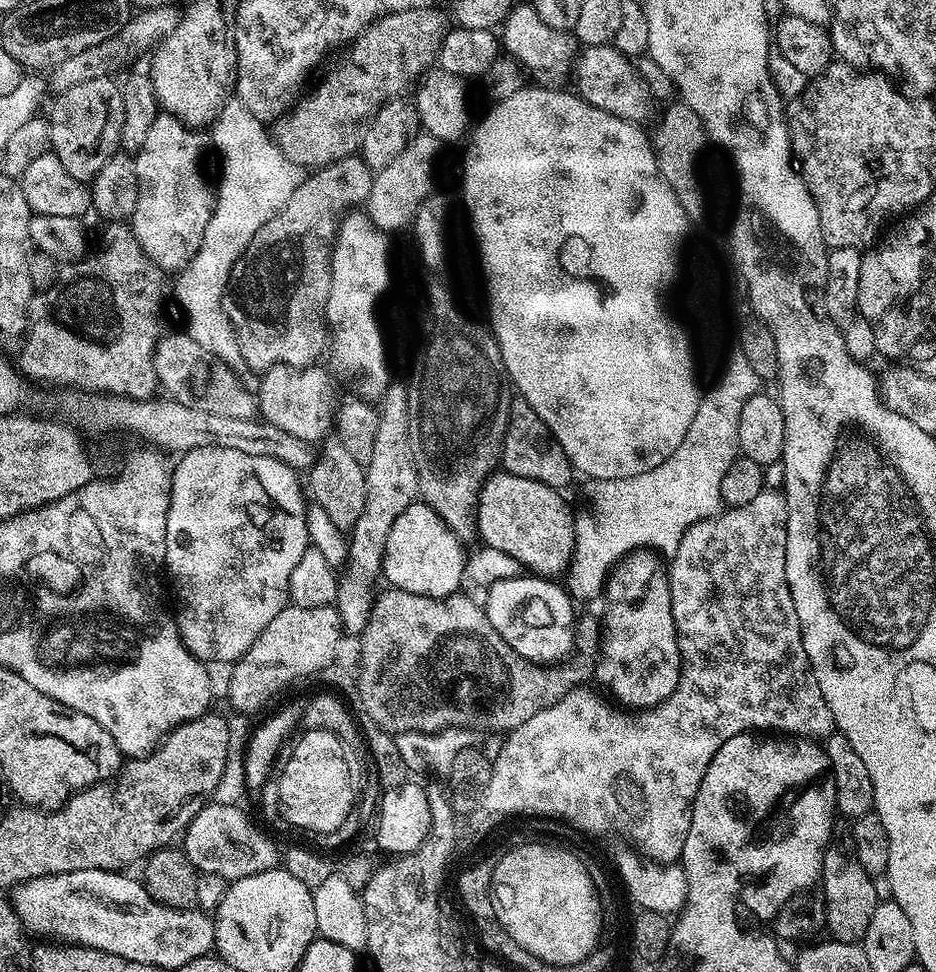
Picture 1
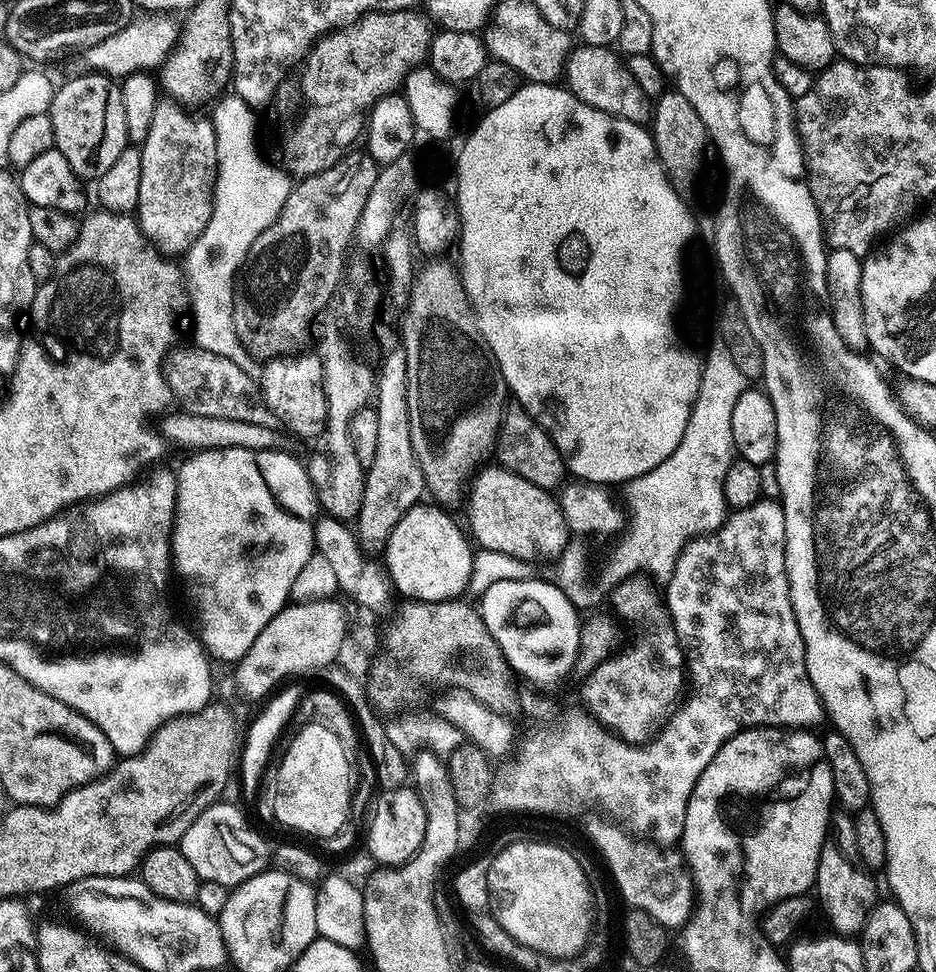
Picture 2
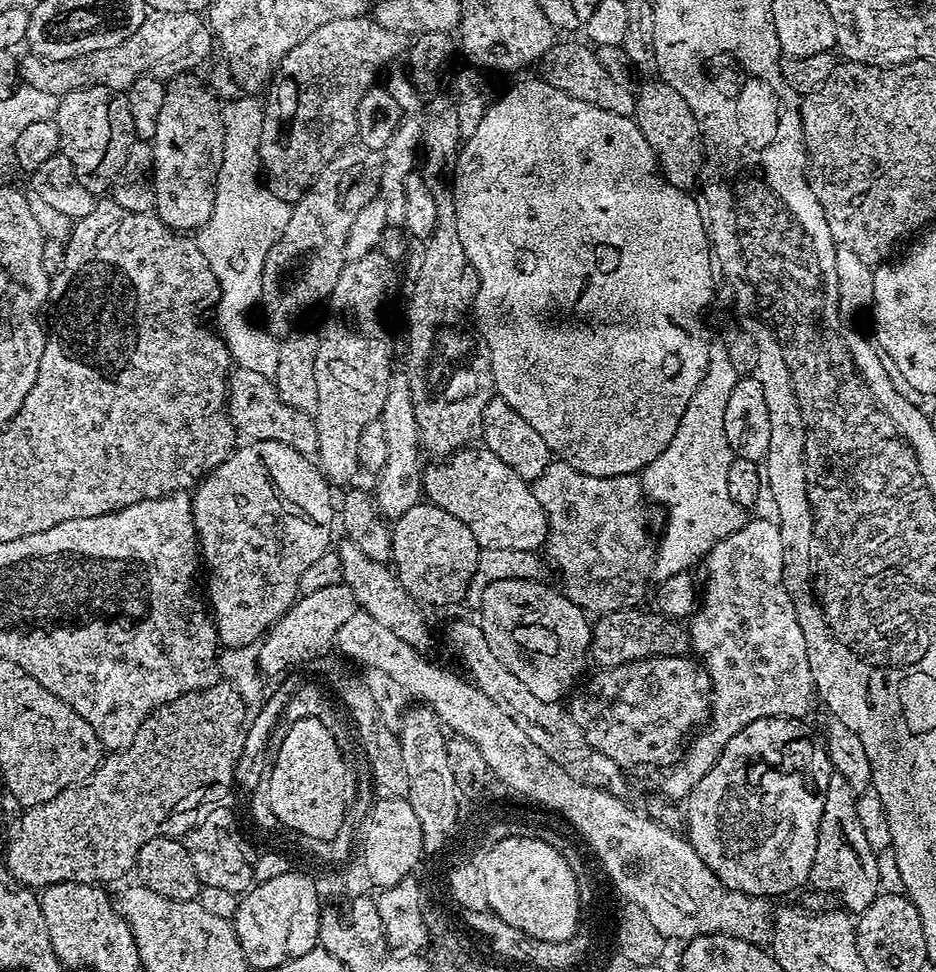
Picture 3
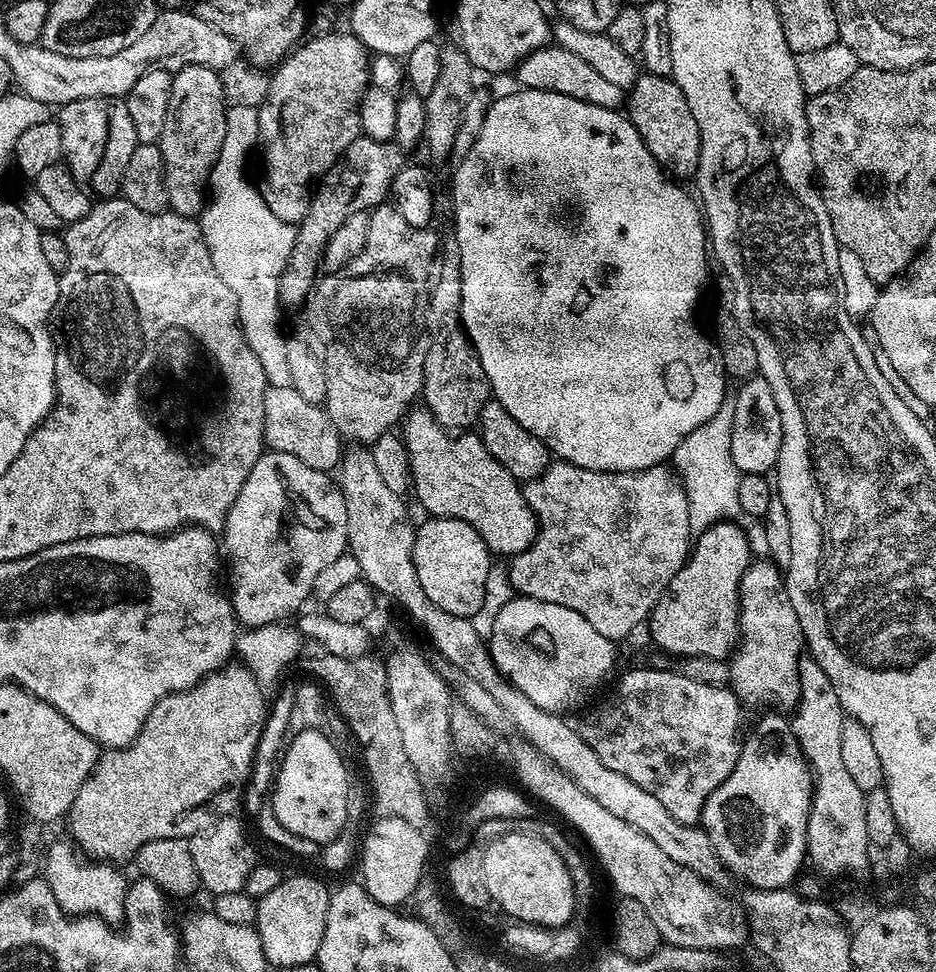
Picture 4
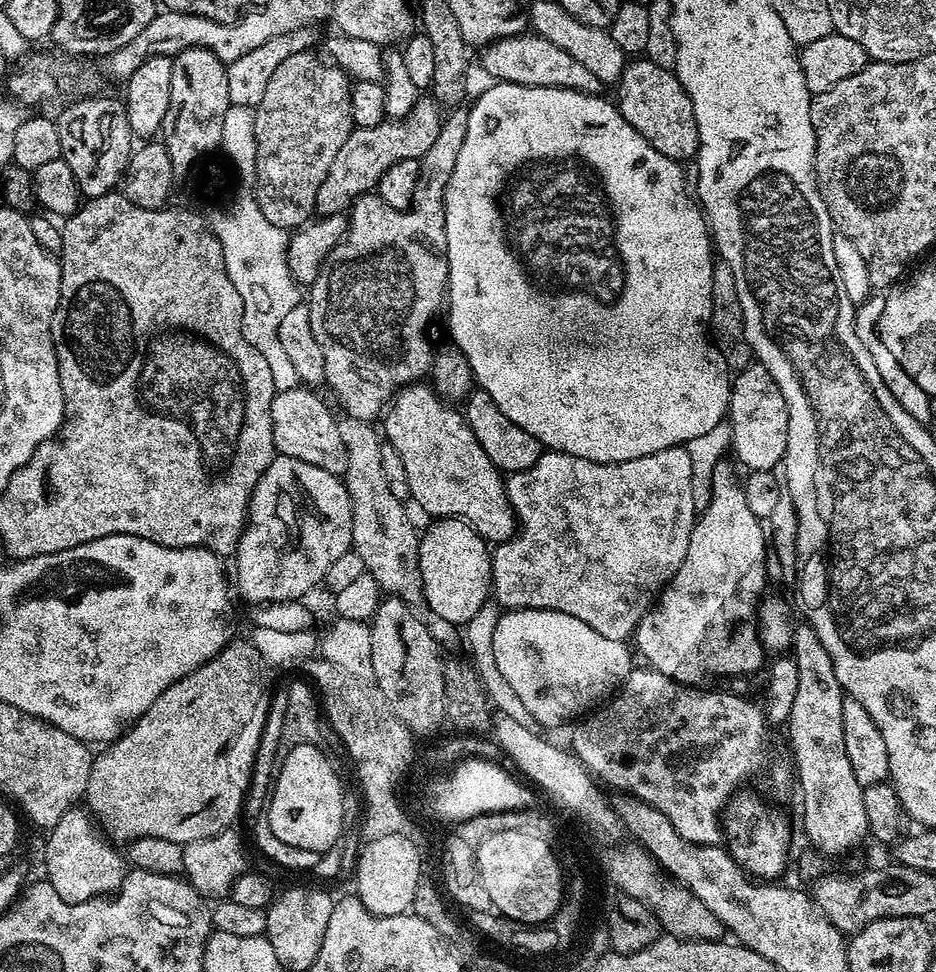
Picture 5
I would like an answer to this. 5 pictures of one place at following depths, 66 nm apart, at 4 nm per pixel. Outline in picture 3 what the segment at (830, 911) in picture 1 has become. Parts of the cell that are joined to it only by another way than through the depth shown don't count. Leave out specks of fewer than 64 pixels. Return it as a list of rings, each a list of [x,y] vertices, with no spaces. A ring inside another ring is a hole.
[[[831,775],[828,777],[828,789],[822,806],[822,818],[818,826],[818,846],[814,846],[814,866],[810,866],[808,879],[811,887],[816,887],[820,892],[829,892],[832,896],[840,899],[839,907],[849,914],[865,912],[874,902],[876,897],[881,895],[880,888],[880,864],[877,853],[870,850],[866,837],[862,834],[862,825],[858,822],[858,806],[856,805],[857,793],[840,776]]]

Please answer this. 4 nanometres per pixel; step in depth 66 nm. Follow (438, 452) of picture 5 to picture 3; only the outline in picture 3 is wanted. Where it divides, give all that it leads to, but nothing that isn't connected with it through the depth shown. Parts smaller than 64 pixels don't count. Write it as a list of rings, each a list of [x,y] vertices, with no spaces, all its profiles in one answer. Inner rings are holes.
[[[469,446],[439,462],[432,462],[429,468],[427,465],[423,469],[423,495],[427,503],[436,504],[442,512],[454,514],[454,518],[470,530],[472,539],[480,543],[481,549],[535,552],[545,547],[548,515],[538,498],[534,498],[531,483],[514,474],[514,470],[510,470],[510,466],[506,466],[506,462],[489,448]]]

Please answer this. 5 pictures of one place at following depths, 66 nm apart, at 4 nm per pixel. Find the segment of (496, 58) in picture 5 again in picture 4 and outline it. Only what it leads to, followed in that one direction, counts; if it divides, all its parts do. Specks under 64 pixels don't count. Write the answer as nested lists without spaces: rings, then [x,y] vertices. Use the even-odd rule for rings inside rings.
[[[545,46],[527,53],[524,59],[517,63],[514,75],[521,89],[537,88],[543,92],[566,94],[570,98],[578,98],[594,106],[619,109],[626,100],[625,89],[619,88],[609,79],[605,79],[604,75],[598,74],[589,62],[574,54],[573,50],[566,50],[559,46]]]

